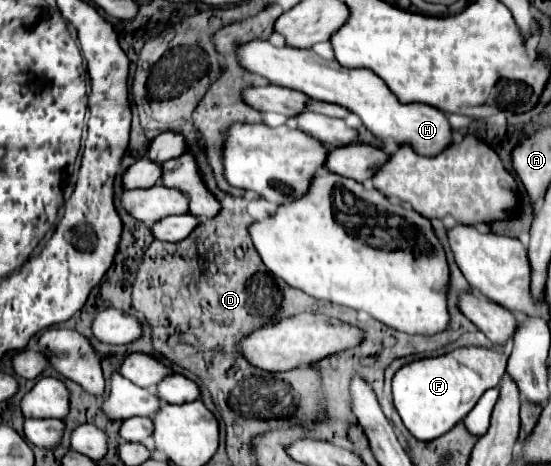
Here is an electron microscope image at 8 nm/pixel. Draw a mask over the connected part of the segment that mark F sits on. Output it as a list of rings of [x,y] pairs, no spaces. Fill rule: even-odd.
[[[464,347],[436,359],[420,359],[404,365],[394,375],[394,407],[416,439],[432,441],[458,425],[474,409],[482,393],[500,385],[504,373],[506,355],[494,349]]]

